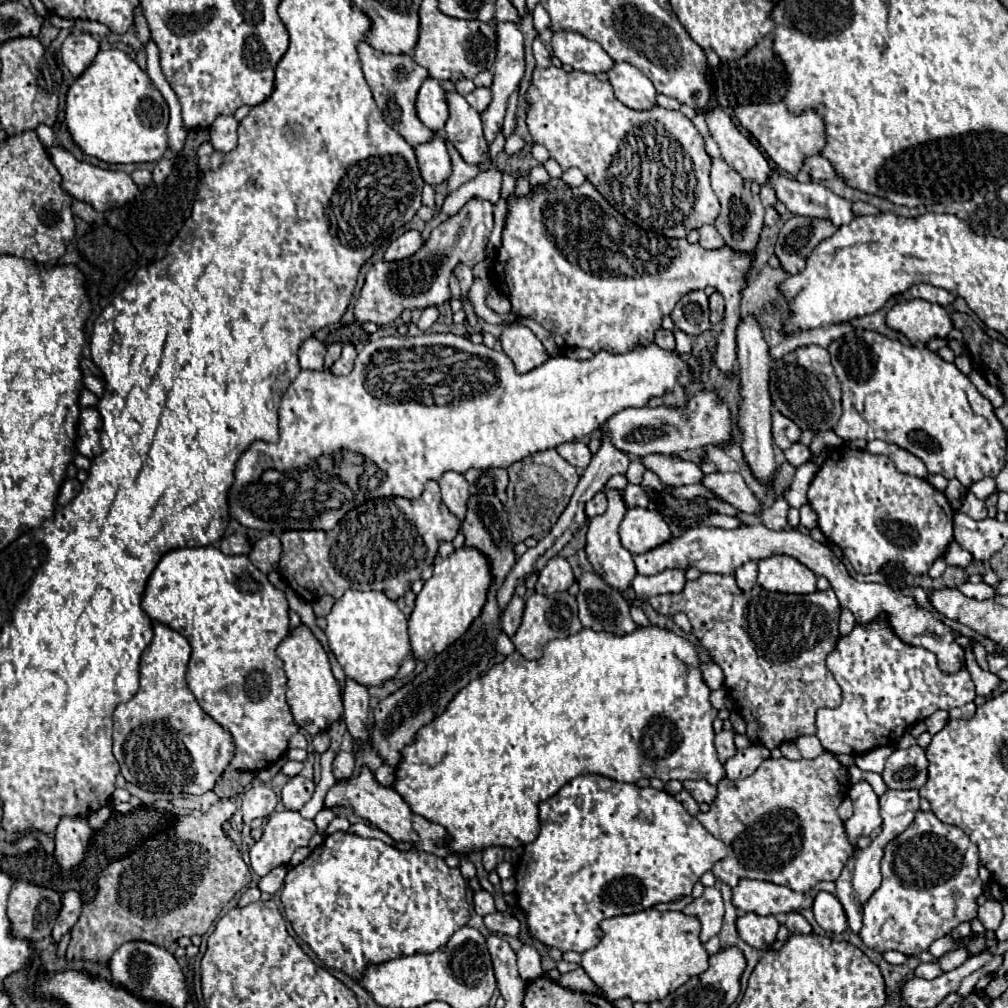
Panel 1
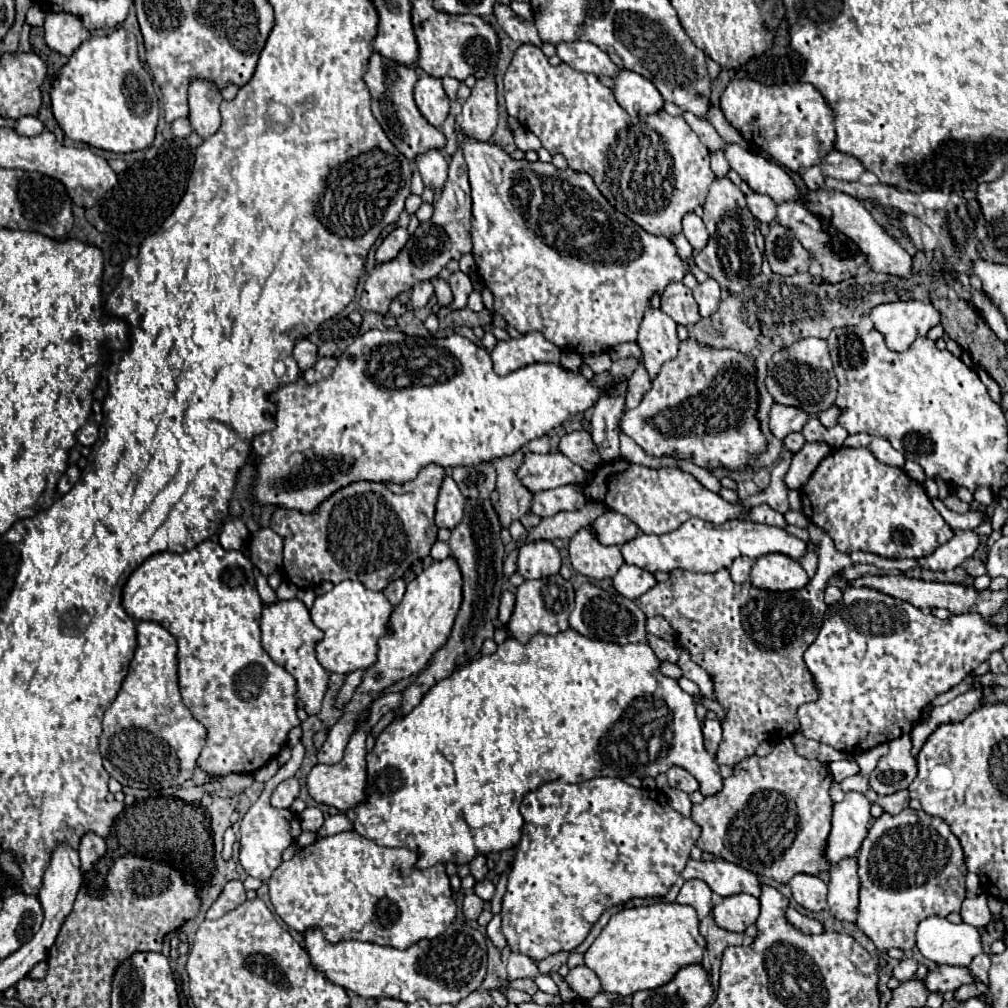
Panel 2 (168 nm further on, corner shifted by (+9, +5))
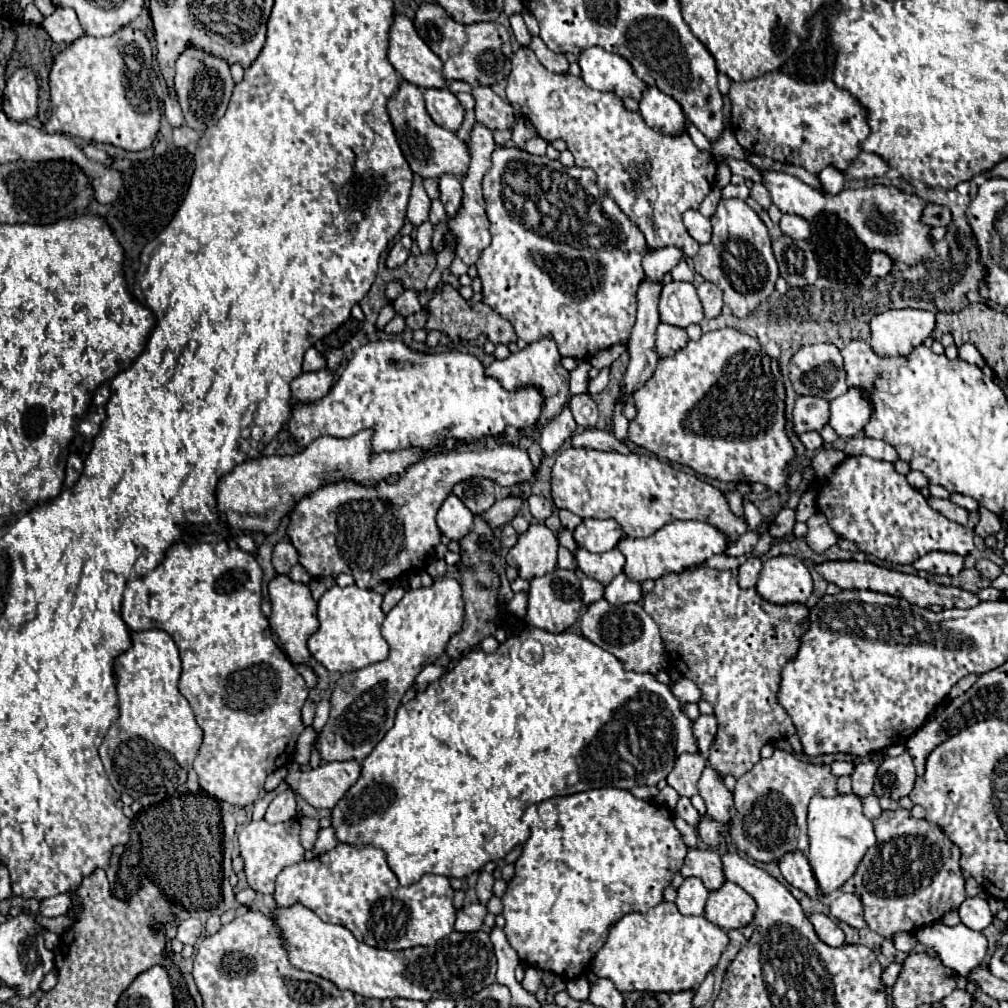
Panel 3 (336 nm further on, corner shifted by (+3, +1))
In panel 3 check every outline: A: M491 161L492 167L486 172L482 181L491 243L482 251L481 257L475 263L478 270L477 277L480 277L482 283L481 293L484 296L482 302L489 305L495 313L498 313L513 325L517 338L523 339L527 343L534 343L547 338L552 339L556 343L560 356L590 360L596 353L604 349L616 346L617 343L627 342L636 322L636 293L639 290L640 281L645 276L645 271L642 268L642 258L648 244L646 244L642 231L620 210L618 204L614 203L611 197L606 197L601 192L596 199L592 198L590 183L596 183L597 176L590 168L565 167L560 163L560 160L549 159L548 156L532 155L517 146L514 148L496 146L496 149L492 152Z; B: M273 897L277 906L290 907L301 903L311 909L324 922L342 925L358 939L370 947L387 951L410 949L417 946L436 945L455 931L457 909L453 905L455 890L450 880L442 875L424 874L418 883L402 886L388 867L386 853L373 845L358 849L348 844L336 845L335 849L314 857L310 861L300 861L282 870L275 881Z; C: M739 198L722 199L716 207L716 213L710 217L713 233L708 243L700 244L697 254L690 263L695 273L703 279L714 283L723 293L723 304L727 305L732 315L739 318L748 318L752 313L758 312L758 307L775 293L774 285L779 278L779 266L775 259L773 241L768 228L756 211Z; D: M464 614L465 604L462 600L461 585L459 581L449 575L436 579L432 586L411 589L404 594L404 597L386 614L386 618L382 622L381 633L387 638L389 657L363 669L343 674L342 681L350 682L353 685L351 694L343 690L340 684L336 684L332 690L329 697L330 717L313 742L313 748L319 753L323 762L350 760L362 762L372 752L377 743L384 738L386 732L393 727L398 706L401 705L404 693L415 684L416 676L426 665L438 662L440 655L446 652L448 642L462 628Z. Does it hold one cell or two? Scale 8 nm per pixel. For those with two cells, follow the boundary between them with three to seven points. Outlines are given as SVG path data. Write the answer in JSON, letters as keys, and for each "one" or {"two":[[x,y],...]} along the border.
{"A":"one","B":"one","C":"one","D":"one"}

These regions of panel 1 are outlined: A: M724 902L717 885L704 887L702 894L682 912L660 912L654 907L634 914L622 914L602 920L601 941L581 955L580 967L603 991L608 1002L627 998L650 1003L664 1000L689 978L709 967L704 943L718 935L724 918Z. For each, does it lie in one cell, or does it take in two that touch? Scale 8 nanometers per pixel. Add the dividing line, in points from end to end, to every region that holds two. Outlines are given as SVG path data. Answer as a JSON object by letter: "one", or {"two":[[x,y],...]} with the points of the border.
{"A":{"two":[[682,912],[694,915],[697,918],[700,924],[699,938],[703,943]]}}

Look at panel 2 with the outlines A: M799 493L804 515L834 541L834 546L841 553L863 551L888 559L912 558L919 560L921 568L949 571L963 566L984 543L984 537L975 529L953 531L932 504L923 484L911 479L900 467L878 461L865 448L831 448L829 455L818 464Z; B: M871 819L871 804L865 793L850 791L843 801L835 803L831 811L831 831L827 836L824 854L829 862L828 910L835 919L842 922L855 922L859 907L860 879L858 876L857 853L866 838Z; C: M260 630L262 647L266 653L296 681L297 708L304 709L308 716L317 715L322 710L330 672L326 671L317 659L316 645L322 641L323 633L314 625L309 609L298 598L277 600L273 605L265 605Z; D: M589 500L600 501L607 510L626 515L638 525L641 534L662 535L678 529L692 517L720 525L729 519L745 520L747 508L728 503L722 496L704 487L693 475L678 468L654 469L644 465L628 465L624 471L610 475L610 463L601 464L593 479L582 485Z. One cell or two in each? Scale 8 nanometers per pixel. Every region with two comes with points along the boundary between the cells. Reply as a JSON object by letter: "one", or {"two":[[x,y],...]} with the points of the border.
{"A":{"two":[[953,531],[948,540],[919,560]]},"B":{"two":[[856,856],[842,857],[836,862],[829,864]]},"C":"one","D":"one"}

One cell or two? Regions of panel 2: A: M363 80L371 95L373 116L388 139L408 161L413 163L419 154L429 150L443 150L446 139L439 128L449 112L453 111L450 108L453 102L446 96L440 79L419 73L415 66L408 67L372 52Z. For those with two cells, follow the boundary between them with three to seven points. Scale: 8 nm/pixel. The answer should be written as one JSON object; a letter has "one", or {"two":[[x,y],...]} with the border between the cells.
{"A":{"two":[[420,73],[412,89],[413,99],[419,112],[433,126],[438,128]]}}

